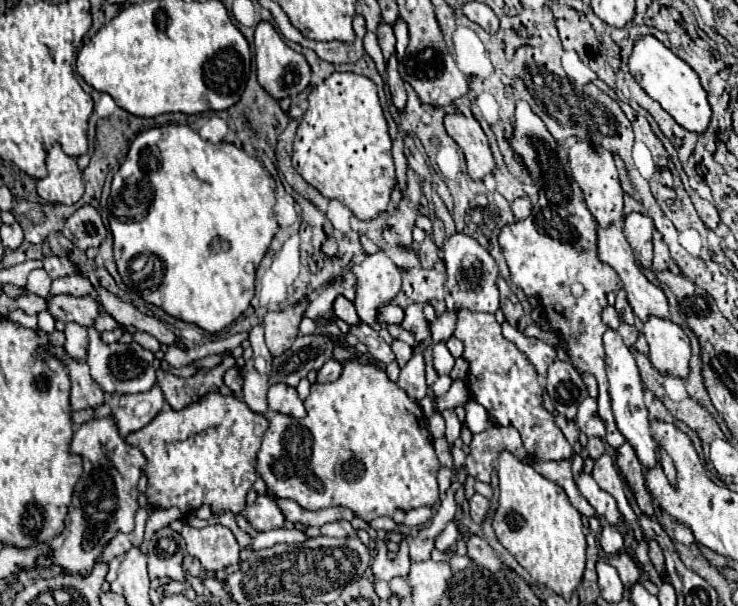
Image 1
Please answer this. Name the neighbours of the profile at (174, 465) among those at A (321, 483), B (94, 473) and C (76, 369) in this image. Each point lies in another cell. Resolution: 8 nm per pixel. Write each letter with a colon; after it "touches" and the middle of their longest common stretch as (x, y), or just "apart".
A: touches (260, 444)
B: touches (139, 449)
C: apart

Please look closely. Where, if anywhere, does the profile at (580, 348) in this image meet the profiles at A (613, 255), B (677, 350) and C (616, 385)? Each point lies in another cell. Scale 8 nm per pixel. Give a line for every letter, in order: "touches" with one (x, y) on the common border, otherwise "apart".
A: touches (604, 261)
B: apart
C: touches (607, 386)

